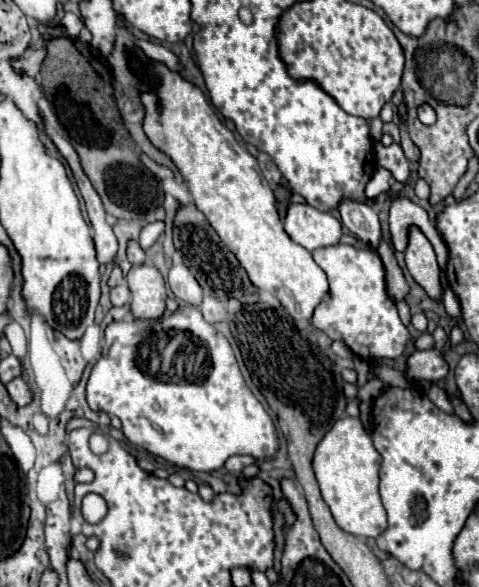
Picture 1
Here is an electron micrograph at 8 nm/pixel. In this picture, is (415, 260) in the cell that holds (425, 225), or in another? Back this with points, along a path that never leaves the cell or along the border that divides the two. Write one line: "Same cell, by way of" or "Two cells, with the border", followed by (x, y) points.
Two cells, with the border (404, 253), (408, 245), (408, 228), (413, 225), (420, 227), (420, 230), (428, 237), (433, 248), (435, 248), (437, 262), (441, 271)

